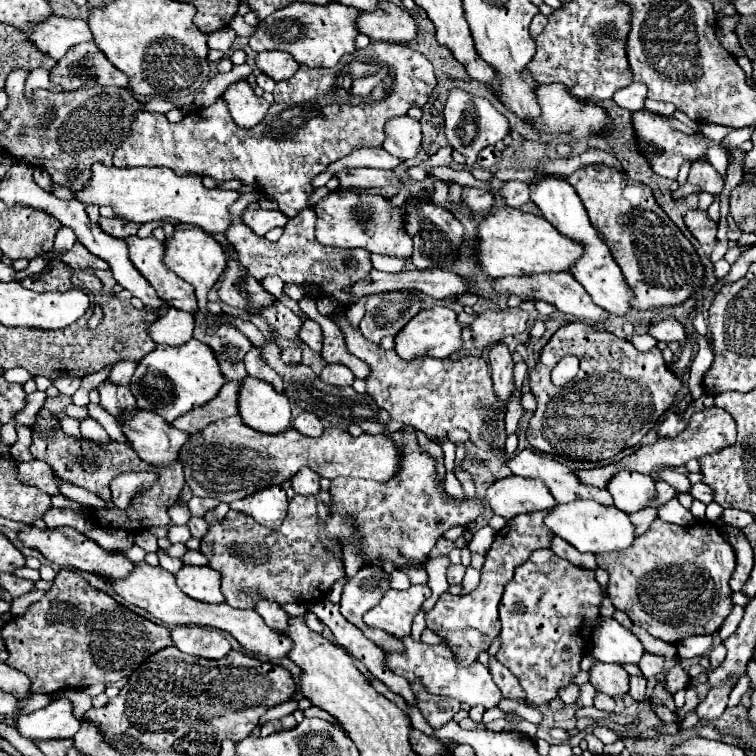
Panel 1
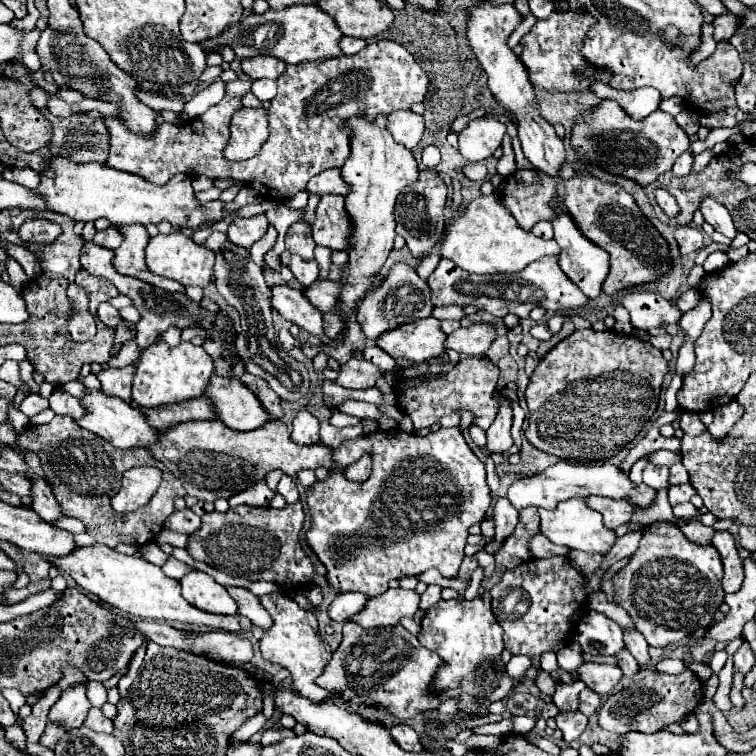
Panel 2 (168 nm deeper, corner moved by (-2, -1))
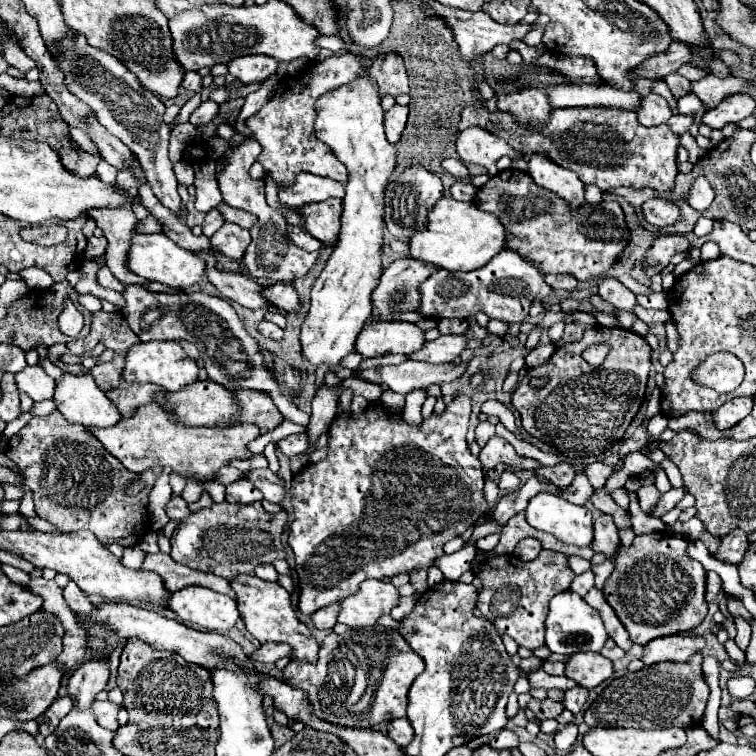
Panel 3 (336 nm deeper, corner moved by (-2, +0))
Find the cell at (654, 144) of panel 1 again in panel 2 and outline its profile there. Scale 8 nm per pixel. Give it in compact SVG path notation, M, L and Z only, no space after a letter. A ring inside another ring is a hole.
M602 99L598 105L588 109L584 115L578 115L572 125L570 145L576 155L576 167L586 163L598 165L612 175L620 175L636 181L638 185L648 185L658 179L658 175L672 169L674 161L690 147L688 135L674 121L672 115L658 109L646 117L646 121L634 121L620 109L614 101Z

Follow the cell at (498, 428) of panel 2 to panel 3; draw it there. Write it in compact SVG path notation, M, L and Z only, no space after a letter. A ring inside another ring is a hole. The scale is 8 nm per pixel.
M496 434L488 440L488 444L482 448L478 458L480 458L484 470L492 470L500 462L506 464L508 468L514 468L514 470L516 468L538 468L538 466L534 466L534 460L518 456L514 452L514 448L504 438L500 438Z

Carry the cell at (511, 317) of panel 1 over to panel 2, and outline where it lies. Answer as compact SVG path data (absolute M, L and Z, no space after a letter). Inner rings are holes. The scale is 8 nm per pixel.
M472 323L468 329L460 327L458 331L454 331L446 337L444 351L440 353L438 359L442 359L446 355L446 351L450 351L450 349L454 349L466 357L484 357L486 351L490 349L494 337L496 337L496 331L492 325Z

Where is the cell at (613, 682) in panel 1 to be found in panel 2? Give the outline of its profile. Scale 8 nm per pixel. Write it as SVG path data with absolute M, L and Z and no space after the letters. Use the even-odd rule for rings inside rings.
M582 663L578 667L578 679L584 681L598 695L608 695L612 687L620 681L620 677L622 677L622 671L618 665Z

